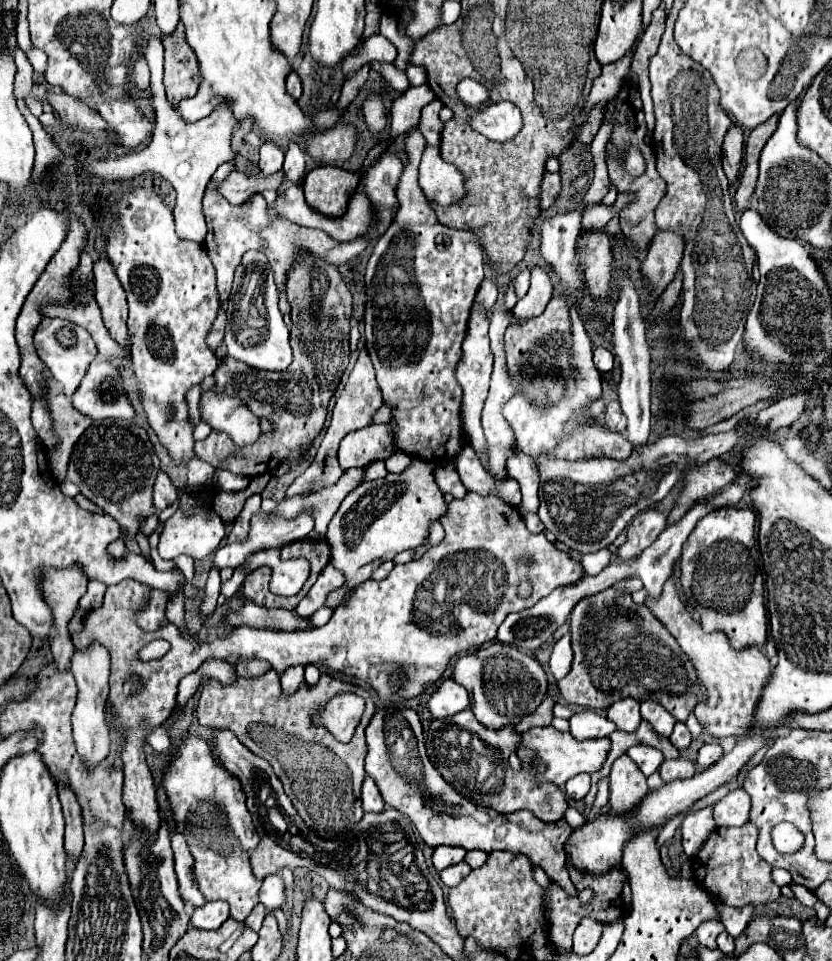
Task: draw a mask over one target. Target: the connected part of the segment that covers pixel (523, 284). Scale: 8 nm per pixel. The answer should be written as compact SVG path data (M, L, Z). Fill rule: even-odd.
M522 269L514 281L514 287L516 287L516 295L518 297L524 297L526 291L528 291L528 285L530 285L530 269Z

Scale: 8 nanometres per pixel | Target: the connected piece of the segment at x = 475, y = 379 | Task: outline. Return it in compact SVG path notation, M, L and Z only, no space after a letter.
M478 303L472 309L470 321L468 321L468 331L466 331L466 339L462 343L462 361L456 367L456 381L460 383L462 391L464 391L464 399L462 399L462 427L470 437L470 445L474 447L476 453L480 453L482 457L488 453L488 445L486 445L486 437L480 425L480 413L482 413L482 405L488 393L488 385L490 385L490 375L492 375L492 349L490 349L490 339L488 339L488 313L486 309Z

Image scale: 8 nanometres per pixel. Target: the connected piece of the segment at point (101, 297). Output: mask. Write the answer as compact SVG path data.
M100 257L94 263L94 285L96 285L96 301L102 309L102 317L106 321L106 327L110 329L110 335L116 341L128 343L126 333L126 317L128 317L128 305L126 305L126 293L116 277L114 265L108 257Z

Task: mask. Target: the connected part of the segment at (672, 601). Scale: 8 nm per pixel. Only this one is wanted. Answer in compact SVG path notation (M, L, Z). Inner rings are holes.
M674 573L664 583L662 595L660 597L648 595L646 605L666 625L666 629L678 641L682 651L692 659L698 679L704 683L706 701L694 709L694 715L700 721L700 725L712 737L730 737L746 733L748 727L752 725L752 713L756 709L760 691L770 677L772 667L768 659L760 653L756 645L750 645L746 649L734 649L724 631L704 633L698 617L694 615L694 609L680 597L674 585Z

